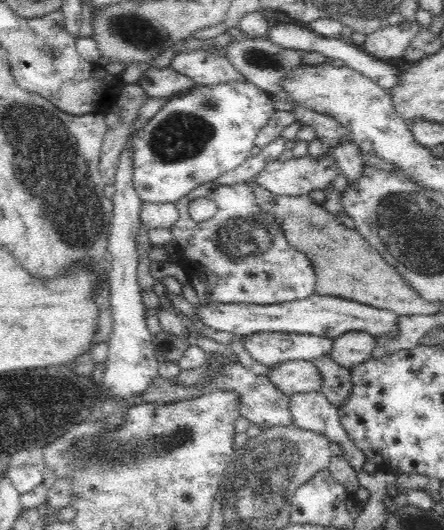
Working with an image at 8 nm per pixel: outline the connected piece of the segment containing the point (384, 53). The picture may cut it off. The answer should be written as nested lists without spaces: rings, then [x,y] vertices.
[[[404,21],[394,26],[384,27],[366,35],[361,48],[366,53],[384,61],[400,58],[422,28],[424,27],[418,21]]]

